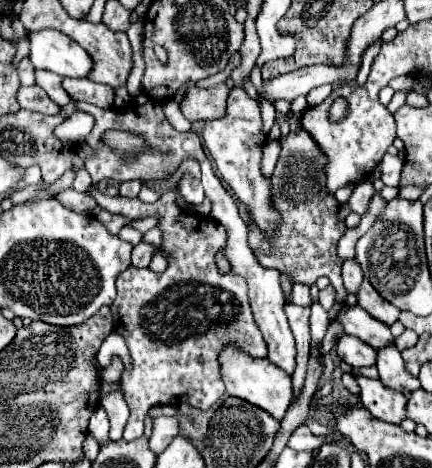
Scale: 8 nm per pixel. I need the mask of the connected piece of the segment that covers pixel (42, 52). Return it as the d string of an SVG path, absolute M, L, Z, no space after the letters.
M40 29L28 35L30 61L36 69L46 69L62 77L86 77L90 71L88 53L68 35L56 29Z

